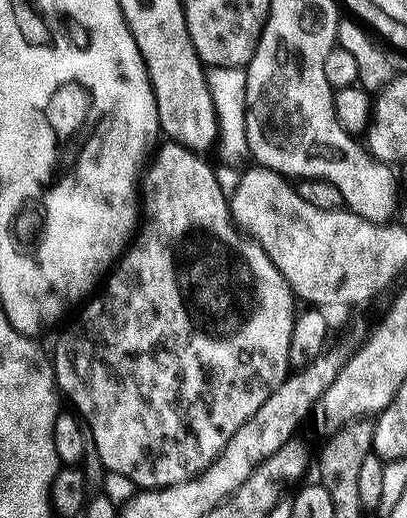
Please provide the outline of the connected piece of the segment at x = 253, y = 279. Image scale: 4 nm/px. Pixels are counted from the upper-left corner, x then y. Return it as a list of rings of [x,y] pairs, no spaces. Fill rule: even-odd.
[[[167,142],[164,143],[164,145],[163,149],[160,147],[158,151],[154,153],[153,159],[146,165],[145,175],[141,180],[141,227],[138,229],[133,243],[128,247],[127,251],[123,253],[118,263],[114,265],[110,275],[106,277],[105,283],[102,285],[102,288],[104,287],[103,293],[101,293],[101,288],[98,295],[88,299],[86,303],[82,305],[81,311],[83,311],[83,313],[60,334],[59,341],[55,344],[55,356],[53,352],[53,367],[55,369],[55,382],[58,391],[62,393],[66,399],[67,396],[71,399],[72,405],[70,404],[70,407],[78,413],[82,423],[86,425],[86,427],[91,428],[93,439],[97,444],[97,453],[100,454],[101,462],[106,468],[106,471],[123,474],[131,479],[135,486],[143,490],[149,488],[168,488],[173,484],[180,484],[181,481],[190,479],[198,472],[205,471],[206,468],[219,457],[221,450],[229,442],[229,438],[233,438],[235,431],[249,418],[253,418],[253,414],[257,414],[257,410],[261,410],[265,398],[269,398],[269,394],[273,394],[273,390],[277,390],[277,386],[281,386],[289,375],[289,369],[291,368],[291,363],[289,362],[289,338],[293,338],[293,322],[297,315],[297,307],[295,308],[297,300],[292,293],[291,287],[287,284],[287,280],[277,270],[277,266],[273,266],[269,254],[265,254],[265,250],[259,244],[244,235],[233,223],[228,193],[226,191],[223,193],[223,188],[219,185],[219,180],[215,177],[214,170],[202,160],[204,157],[198,152],[192,152],[191,149],[183,147],[181,144]]]

